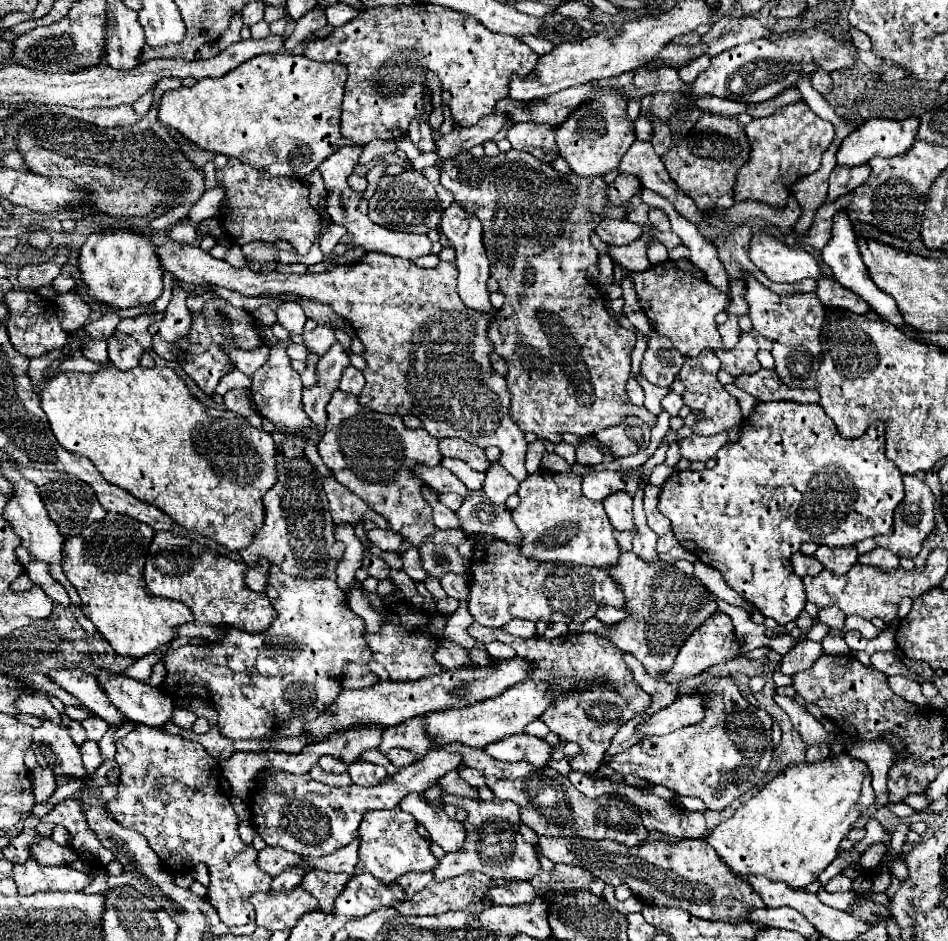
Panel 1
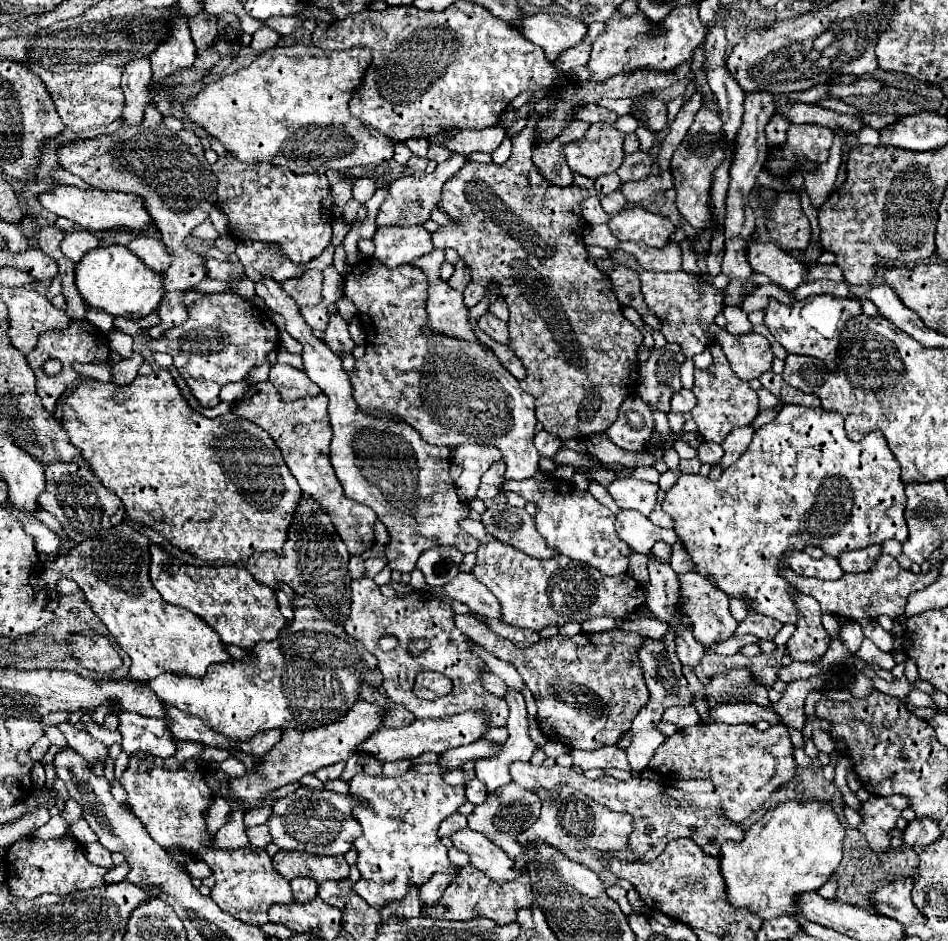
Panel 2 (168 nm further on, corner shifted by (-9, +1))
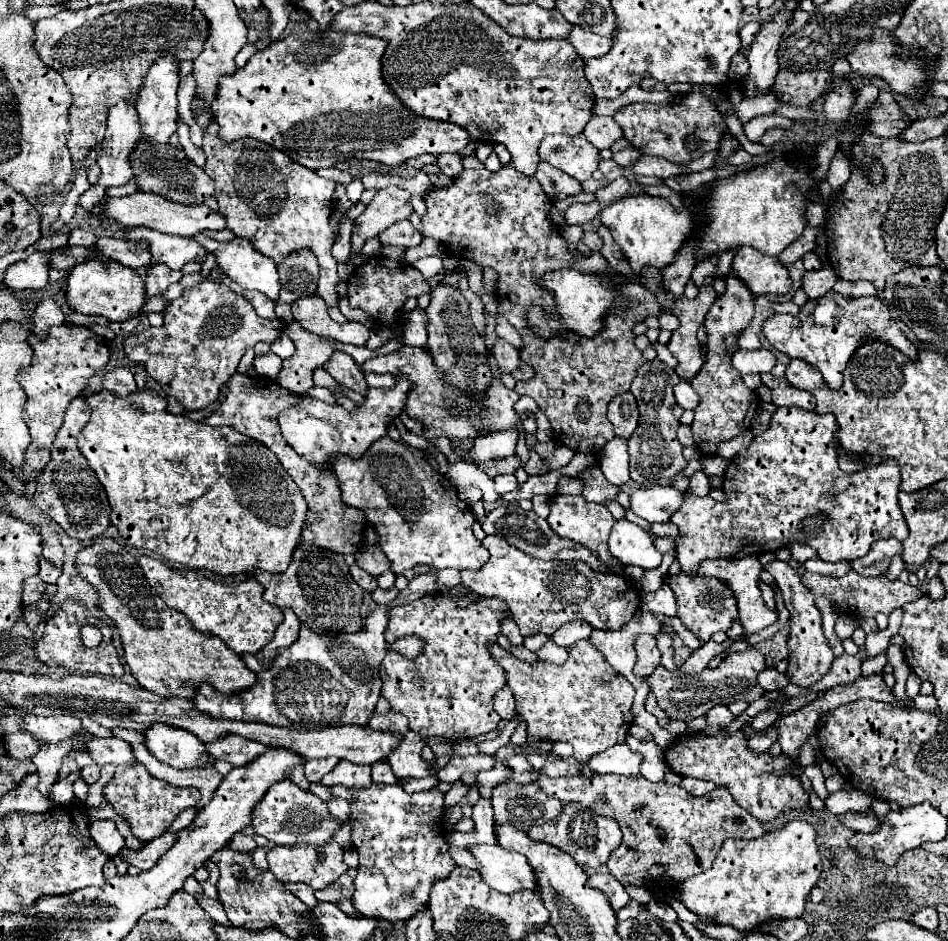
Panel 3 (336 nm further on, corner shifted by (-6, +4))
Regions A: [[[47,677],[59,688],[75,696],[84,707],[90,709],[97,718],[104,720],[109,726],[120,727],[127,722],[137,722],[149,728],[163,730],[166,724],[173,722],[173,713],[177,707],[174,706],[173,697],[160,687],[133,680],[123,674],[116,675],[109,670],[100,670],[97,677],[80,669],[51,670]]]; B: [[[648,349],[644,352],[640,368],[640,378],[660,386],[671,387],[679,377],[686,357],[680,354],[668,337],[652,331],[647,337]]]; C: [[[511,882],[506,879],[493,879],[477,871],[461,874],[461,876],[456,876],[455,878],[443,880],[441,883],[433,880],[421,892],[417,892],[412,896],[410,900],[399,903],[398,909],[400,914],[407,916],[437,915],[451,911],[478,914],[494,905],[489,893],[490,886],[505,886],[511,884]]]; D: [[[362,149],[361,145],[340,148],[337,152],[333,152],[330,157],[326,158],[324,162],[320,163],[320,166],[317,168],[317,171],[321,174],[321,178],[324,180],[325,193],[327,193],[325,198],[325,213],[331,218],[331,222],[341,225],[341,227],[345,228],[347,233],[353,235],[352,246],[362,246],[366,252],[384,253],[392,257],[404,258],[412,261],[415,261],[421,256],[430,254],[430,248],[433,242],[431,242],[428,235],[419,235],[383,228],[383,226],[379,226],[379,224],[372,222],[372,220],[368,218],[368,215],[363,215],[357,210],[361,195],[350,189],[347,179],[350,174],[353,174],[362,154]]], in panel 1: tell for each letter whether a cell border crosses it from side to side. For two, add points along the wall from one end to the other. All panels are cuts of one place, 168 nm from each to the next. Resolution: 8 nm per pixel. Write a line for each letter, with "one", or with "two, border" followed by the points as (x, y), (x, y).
A: two, border (97, 677), (98, 684), (109, 701), (132, 721)
B: one
C: one
D: one

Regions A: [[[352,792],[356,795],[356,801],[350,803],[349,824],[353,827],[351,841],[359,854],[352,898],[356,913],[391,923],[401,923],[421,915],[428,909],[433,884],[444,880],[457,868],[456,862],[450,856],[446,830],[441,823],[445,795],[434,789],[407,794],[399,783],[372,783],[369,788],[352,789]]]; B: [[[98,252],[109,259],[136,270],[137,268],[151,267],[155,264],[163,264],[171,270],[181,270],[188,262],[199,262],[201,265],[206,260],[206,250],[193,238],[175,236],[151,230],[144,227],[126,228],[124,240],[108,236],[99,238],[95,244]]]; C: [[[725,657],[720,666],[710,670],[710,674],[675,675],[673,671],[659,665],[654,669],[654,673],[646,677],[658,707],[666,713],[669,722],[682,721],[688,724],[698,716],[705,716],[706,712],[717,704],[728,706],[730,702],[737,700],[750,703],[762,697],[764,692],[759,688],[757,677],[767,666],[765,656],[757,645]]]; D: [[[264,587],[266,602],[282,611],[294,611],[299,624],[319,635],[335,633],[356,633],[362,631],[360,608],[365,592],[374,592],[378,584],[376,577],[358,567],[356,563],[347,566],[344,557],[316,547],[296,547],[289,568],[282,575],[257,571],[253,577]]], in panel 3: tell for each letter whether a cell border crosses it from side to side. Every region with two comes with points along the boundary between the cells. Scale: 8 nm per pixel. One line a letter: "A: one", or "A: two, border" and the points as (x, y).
A: one
B: two, border (124, 239), (142, 241), (150, 254), (151, 264)
C: one
D: two, border (349, 566), (348, 570), (353, 581), (363, 591)

